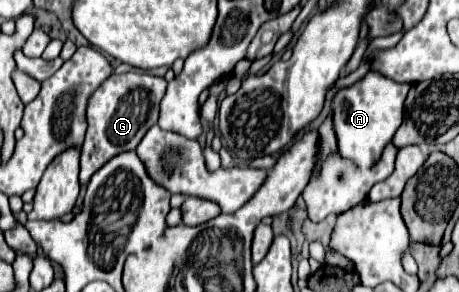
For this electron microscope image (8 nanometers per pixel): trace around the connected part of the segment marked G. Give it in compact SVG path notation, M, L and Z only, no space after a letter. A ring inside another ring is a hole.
M126 72L126 74L112 74L108 80L96 88L88 98L86 108L86 140L80 148L80 186L86 186L94 172L98 172L112 156L128 150L136 150L138 142L144 138L148 128L158 120L158 106L162 96L166 94L166 80Z

